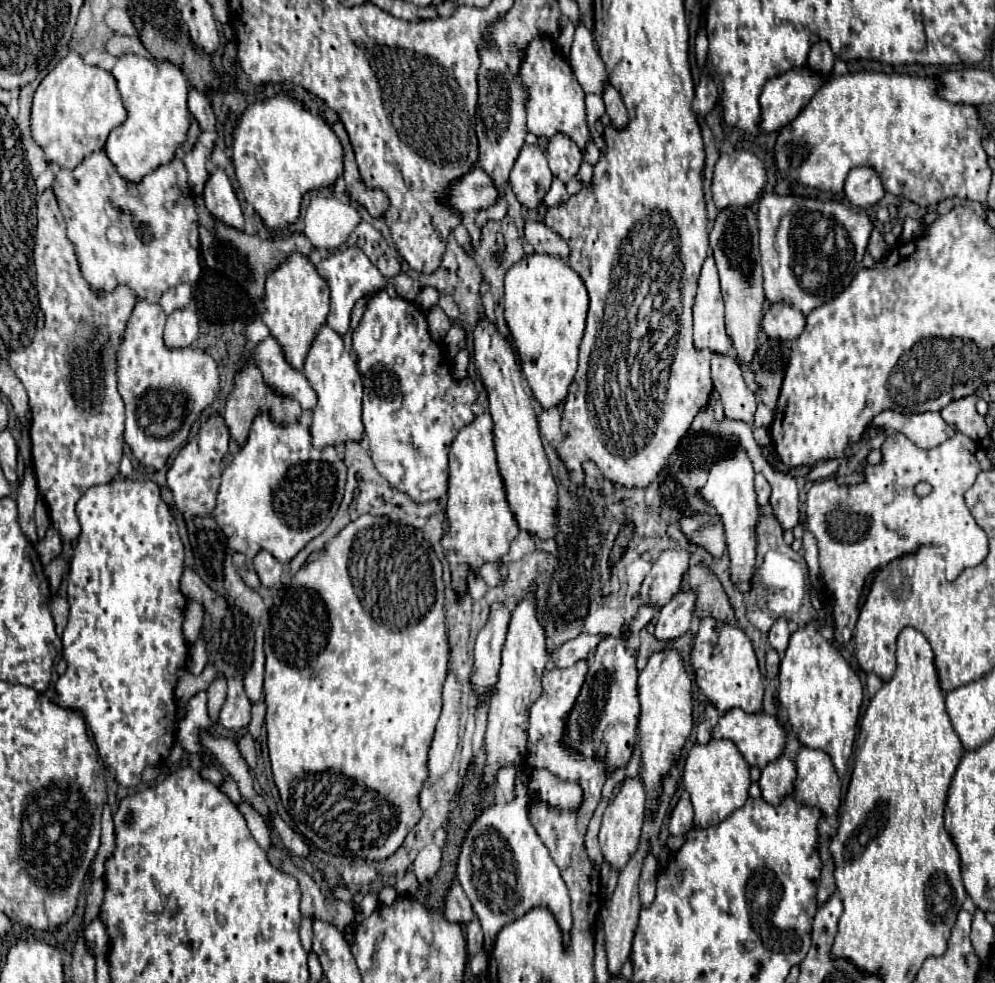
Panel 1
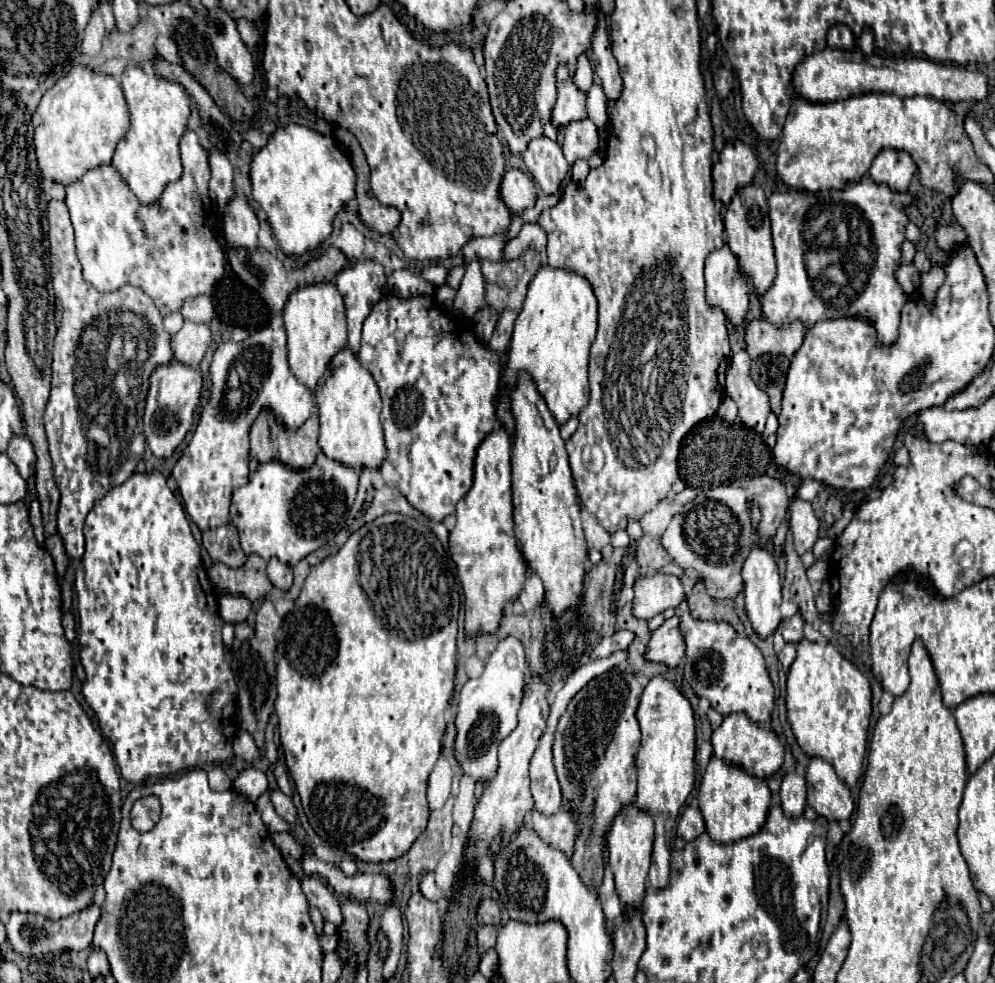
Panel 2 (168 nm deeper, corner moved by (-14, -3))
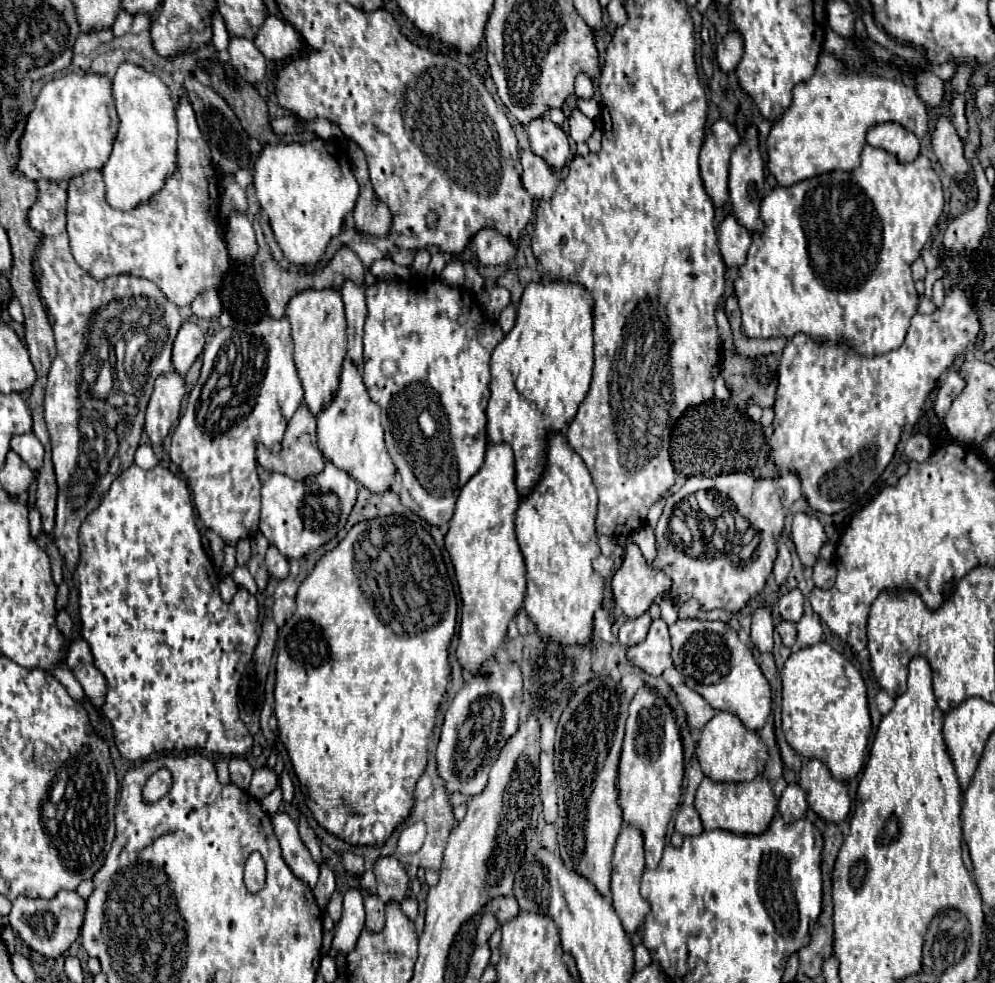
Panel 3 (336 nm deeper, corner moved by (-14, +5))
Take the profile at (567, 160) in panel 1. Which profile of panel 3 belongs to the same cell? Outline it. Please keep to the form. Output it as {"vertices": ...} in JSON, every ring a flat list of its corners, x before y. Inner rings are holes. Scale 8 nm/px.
{"vertices":[[574,109,568,121,570,121,570,137,572,137,576,143,590,139,590,135,592,135,592,131,594,131,594,123,592,123,586,115,582,115,578,109]]}

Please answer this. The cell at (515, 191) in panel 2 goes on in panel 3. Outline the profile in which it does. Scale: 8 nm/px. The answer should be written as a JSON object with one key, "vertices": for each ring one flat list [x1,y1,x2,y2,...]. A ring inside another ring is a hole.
{"vertices":[[530,149,522,151,522,181,534,199,550,199,558,185,558,171,554,171,542,157]]}

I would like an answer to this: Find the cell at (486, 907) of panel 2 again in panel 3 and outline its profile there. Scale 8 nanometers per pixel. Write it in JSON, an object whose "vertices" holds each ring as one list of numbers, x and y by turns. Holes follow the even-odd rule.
{"vertices":[[498,897,496,901,488,903,488,911,496,915,500,925,504,925,518,915,518,901,514,897]]}

